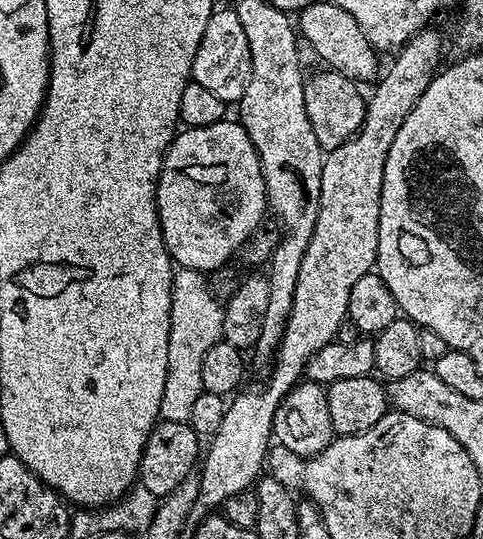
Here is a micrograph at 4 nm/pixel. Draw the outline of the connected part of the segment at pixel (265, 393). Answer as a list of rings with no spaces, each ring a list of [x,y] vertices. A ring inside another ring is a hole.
[[[430,29],[419,30],[393,55],[394,63],[387,70],[385,67],[373,87],[375,90],[368,94],[366,115],[360,129],[347,142],[340,144],[340,148],[325,155],[320,176],[320,208],[316,216],[316,228],[312,232],[312,240],[308,240],[304,260],[300,260],[300,276],[296,276],[292,312],[269,367],[270,375],[263,386],[247,385],[229,399],[224,421],[213,438],[209,439],[207,446],[210,447],[207,450],[205,447],[200,462],[198,499],[190,510],[191,523],[201,523],[207,515],[221,508],[228,496],[236,496],[257,483],[268,462],[274,413],[280,400],[298,385],[312,355],[324,348],[324,344],[339,337],[338,329],[342,322],[344,326],[347,321],[348,292],[352,292],[360,276],[375,269],[378,261],[380,196],[388,148],[392,148],[392,140],[396,140],[400,124],[404,124],[416,100],[424,96],[424,88],[428,88],[440,66],[438,60],[442,56],[442,38]]]

